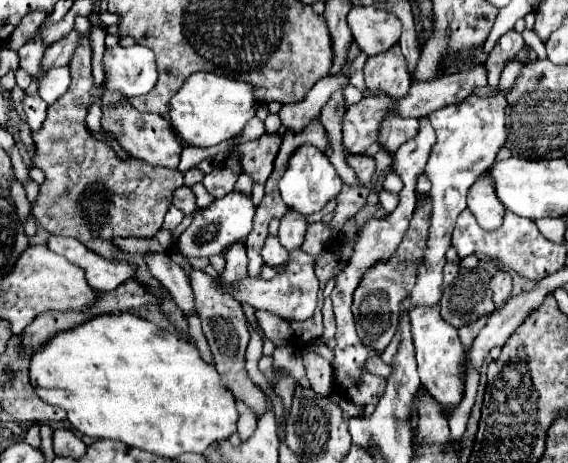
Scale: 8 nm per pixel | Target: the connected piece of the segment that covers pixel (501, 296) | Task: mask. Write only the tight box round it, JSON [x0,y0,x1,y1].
[491,271,511,309]

